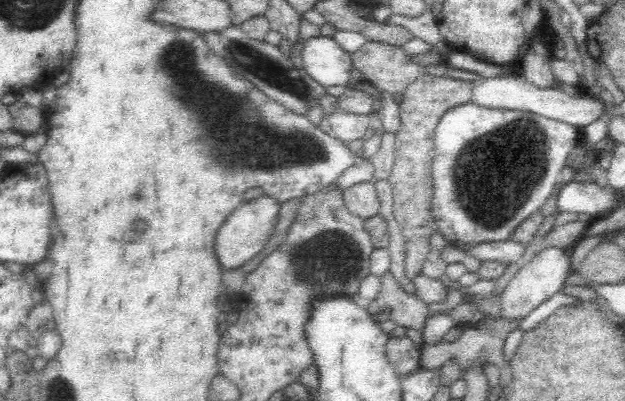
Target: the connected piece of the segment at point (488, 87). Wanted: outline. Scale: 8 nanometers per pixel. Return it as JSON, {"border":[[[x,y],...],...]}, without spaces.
{"border":[[[520,74],[517,77],[482,78],[478,77],[472,85],[471,101],[478,106],[492,109],[516,110],[532,112],[544,118],[566,122],[576,127],[585,127],[602,116],[607,107],[600,99],[590,97],[586,91],[581,91],[577,97],[560,92],[556,86],[540,89],[530,82],[526,82]]]}

